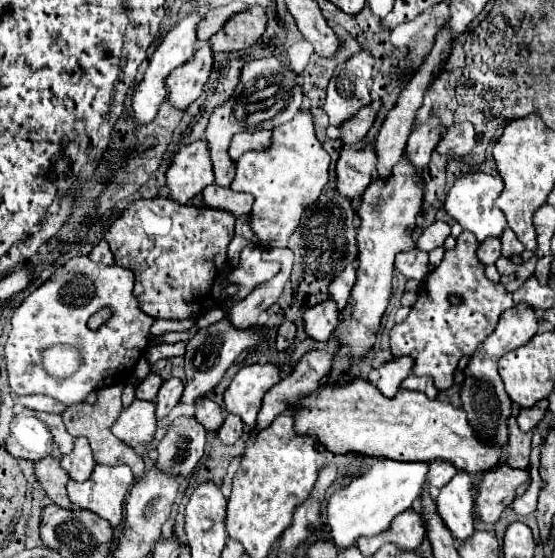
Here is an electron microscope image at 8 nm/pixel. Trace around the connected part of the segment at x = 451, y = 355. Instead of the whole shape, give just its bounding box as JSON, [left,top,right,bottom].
[390,232,512,390]

